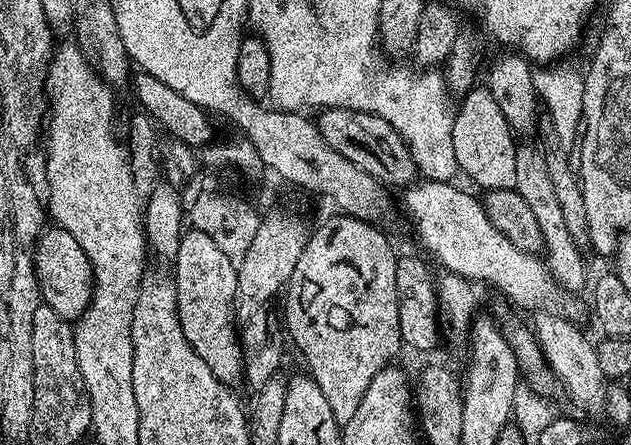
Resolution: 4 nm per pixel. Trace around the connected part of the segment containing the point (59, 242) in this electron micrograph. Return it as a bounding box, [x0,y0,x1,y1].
[35,228,93,320]

